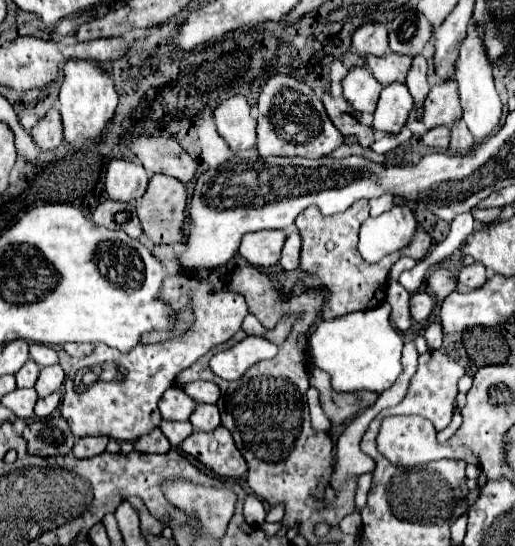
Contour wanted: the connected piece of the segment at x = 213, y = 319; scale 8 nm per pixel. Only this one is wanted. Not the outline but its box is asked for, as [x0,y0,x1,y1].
[61,275,247,441]

